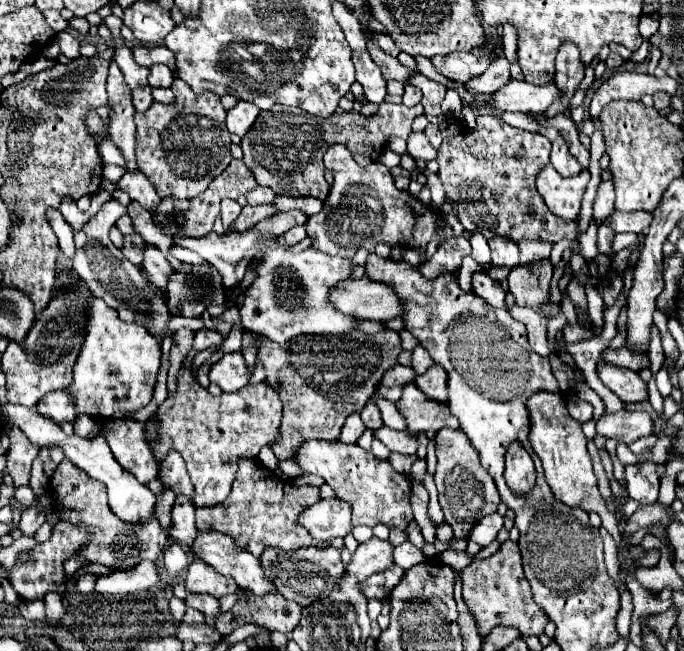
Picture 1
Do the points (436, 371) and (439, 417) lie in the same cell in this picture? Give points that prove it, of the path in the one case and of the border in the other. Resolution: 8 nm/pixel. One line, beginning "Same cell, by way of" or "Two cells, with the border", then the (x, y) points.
Two cells, with the border (413, 382), (416, 383), (416, 386), (425, 394), (425, 399), (430, 399), (431, 401), (433, 401), (433, 403), (447, 403)

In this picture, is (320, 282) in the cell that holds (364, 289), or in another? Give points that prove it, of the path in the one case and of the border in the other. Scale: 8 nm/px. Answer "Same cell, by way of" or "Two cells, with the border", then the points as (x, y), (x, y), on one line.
Two cells, with the border (350, 277), (339, 284), (333, 285), (333, 288), (329, 291), (329, 305), (336, 308), (341, 314)

